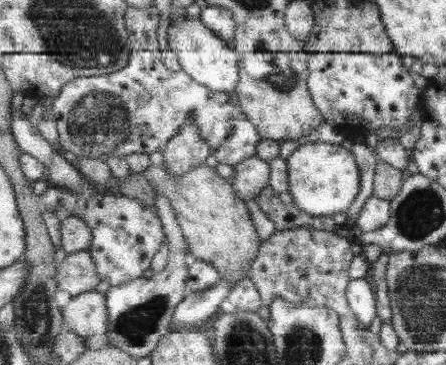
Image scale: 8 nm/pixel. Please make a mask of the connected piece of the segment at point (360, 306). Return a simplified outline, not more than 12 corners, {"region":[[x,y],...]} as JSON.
{"region":[[367,278],[351,279],[347,300],[363,327],[375,316]]}

